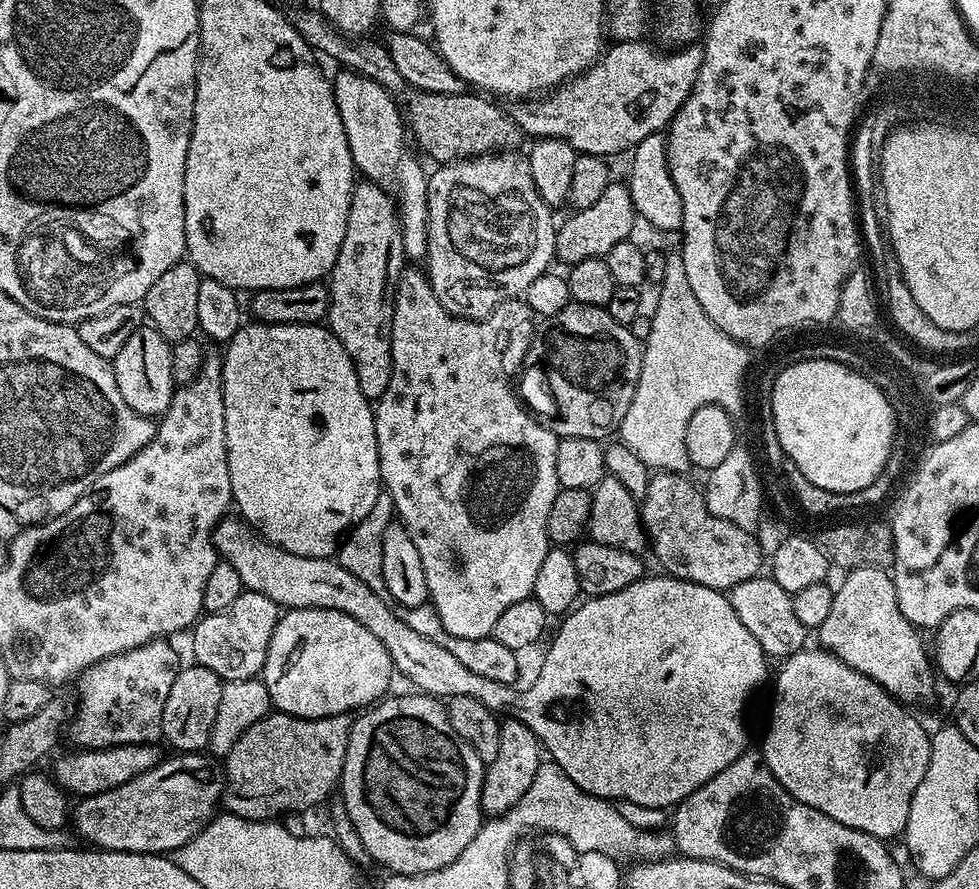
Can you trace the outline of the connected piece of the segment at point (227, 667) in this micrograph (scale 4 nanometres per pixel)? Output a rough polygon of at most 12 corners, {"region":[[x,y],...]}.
{"region":[[244,591],[191,629],[195,663],[220,679],[264,670],[282,615]]}

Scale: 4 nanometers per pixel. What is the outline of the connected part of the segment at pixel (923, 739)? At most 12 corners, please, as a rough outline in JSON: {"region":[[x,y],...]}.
{"region":[[819,646],[776,676],[764,764],[885,842],[929,729]]}

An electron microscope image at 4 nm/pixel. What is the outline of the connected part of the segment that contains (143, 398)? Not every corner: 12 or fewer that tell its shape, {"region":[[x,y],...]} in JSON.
{"region":[[151,326],[110,361],[126,406],[159,418],[174,385],[172,344]]}

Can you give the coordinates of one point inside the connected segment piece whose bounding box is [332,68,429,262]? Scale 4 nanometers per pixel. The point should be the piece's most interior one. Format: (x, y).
(374, 124)

